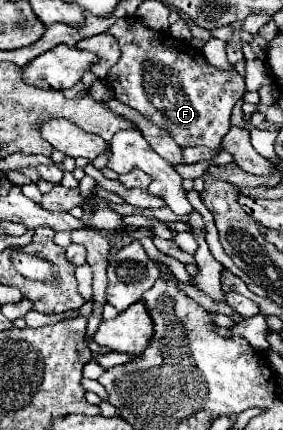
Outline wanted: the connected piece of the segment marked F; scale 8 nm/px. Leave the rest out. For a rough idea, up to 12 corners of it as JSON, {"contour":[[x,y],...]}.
{"contour":[[139,18],[105,82],[181,146],[219,150],[235,70]]}

